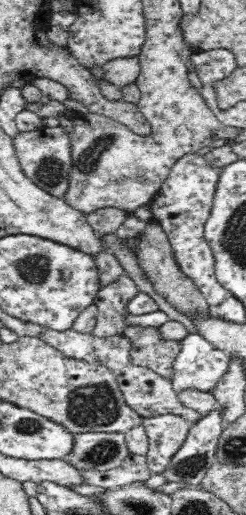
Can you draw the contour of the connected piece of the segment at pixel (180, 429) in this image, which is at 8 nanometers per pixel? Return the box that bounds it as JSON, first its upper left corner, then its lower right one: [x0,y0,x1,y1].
[143,413,191,475]

